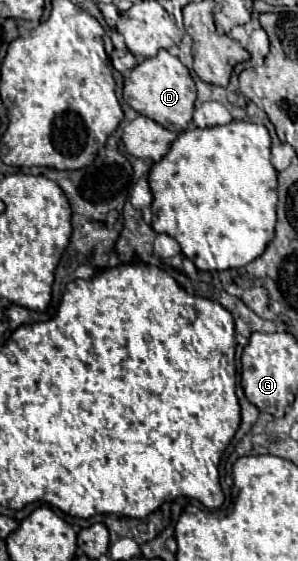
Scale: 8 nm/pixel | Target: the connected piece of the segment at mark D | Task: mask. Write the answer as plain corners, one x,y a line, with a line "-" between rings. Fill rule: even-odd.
161,49
155,57
143,59
125,79
123,87
123,99
141,115
157,121
169,131
181,133
189,127
193,109
195,109
195,85
189,75
189,69
173,57
169,51

